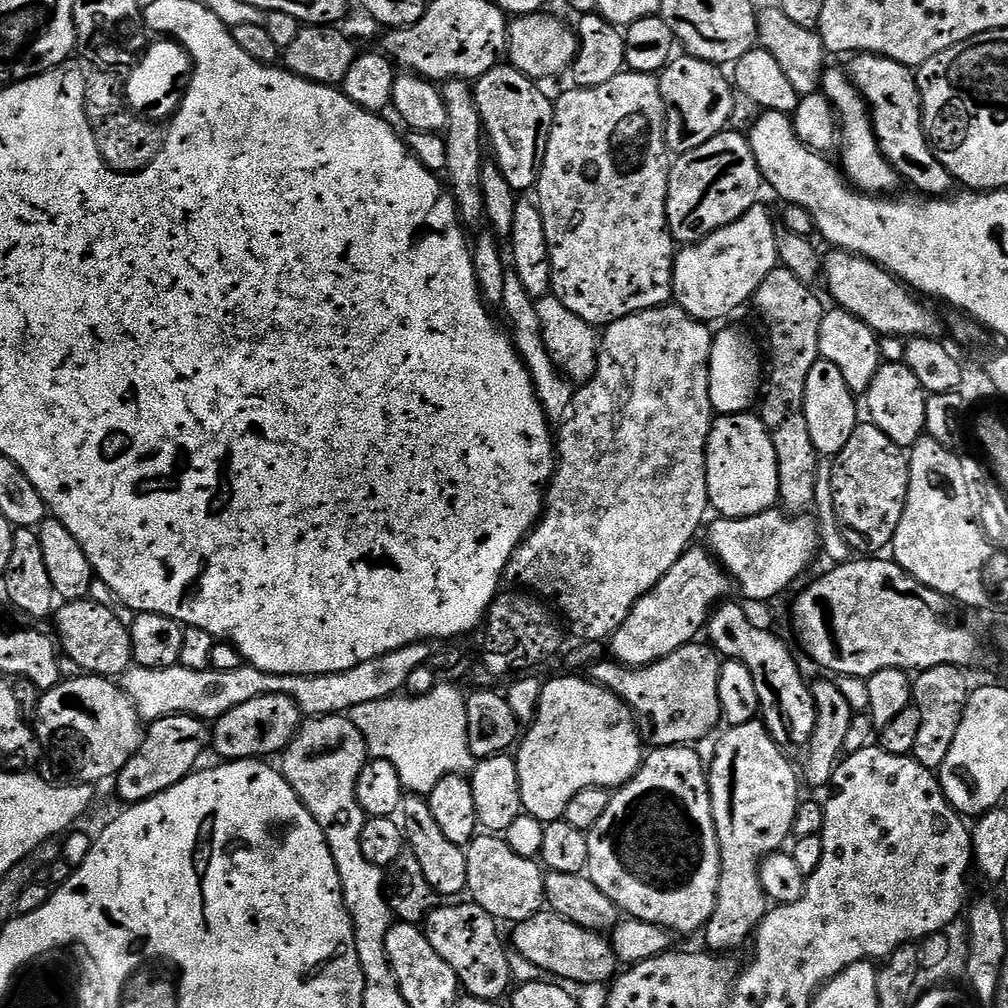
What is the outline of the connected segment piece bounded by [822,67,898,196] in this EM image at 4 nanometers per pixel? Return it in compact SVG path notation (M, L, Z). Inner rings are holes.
M829 67L822 81L822 95L836 108L838 123L842 133L842 147L839 149L839 167L846 177L847 183L857 192L867 192L869 196L892 194L898 185L896 171L892 163L880 153L880 143L876 140L876 132L872 128L872 117L868 105L855 84L848 79L847 71Z

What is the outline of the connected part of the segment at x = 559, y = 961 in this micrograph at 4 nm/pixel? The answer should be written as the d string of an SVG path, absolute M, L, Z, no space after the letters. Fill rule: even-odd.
M541 910L511 929L511 947L530 962L534 962L544 974L560 982L573 980L576 984L604 984L617 975L618 957L612 949L609 937L591 932L551 910Z

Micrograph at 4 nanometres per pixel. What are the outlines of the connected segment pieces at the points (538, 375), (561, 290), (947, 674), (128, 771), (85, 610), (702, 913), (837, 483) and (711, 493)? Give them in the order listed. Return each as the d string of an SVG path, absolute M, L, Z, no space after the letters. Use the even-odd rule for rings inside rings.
M514 270L506 274L506 287L502 290L502 311L512 323L511 338L516 344L518 354L524 360L524 365L528 367L528 373L532 375L532 384L536 387L536 396L544 407L544 413L548 415L549 421L563 421L572 406L574 385L550 358L546 342L542 338L542 322L538 322L536 300L526 290L526 286L522 286L522 278L518 278Z
M625 70L619 72L614 78L610 78L610 82L605 82L603 86L594 86L593 88L577 88L569 87L569 92L564 92L560 97L555 97L554 111L552 114L552 129L550 130L550 138L546 142L546 158L542 162L542 170L540 171L540 180L534 189L535 195L540 195L538 199L538 207L542 214L542 226L546 226L546 246L550 250L550 266L552 267L552 291L551 295L556 296L562 302L562 306L566 306L566 310L570 310L574 314L578 314L578 318L582 318L586 322L597 326L607 326L613 324L615 320L626 318L630 314L638 314L645 312L651 308L665 307L673 299L672 294L672 271L676 265L677 245L672 238L672 232L668 228L668 215L666 214L666 198L668 197L668 169L670 167L670 153L668 151L668 143L666 142L666 130L664 129L664 99L662 98L662 90L660 89L659 79L651 72L634 72Z
M944 664L940 668L930 668L919 673L913 681L913 705L922 716L922 725L912 755L920 765L932 771L944 764L958 726L961 725L964 703L970 691L970 683L963 672L957 665Z
M185 714L151 721L134 758L130 758L130 762L126 762L124 769L115 777L117 794L124 799L125 805L129 805L149 800L170 790L170 786L192 775L194 769L201 763L200 755L203 754L204 748L206 752L209 744L209 725L199 716Z
M91 598L70 600L55 609L55 639L63 655L78 662L81 673L109 678L123 677L133 667L132 634L129 625L118 622L118 614Z
M681 746L678 748L653 747L644 757L644 763L637 770L636 775L622 788L612 792L612 801L606 808L606 814L598 818L598 822L587 833L588 838L588 866L586 875L594 882L608 898L613 900L631 919L645 920L651 924L657 924L659 928L669 933L675 932L696 932L707 925L709 918L714 914L718 902L720 890L720 842L716 833L716 823L712 813L712 795L708 789L708 772L706 764L700 761L697 749L692 746Z
M871 422L857 423L854 434L850 434L850 442L846 442L846 446L842 446L842 450L834 457L832 465L832 489L834 490L834 510L836 517L840 523L840 528L844 531L844 537L848 543L849 549L856 554L880 554L880 552L889 547L894 538L894 534L898 530L898 522L902 522L902 510L906 506L906 498L908 497L908 456L905 449L899 448L893 440L886 438L886 434L882 434L882 430L878 430L878 426Z
M751 411L735 412L733 416L717 415L713 419L706 446L706 486L709 505L729 520L757 516L777 507L778 462L774 442L770 442L770 434L759 415Z

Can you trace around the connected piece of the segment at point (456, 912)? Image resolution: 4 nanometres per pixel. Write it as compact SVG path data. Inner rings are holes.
M444 902L432 911L427 918L422 921L422 927L430 946L446 958L446 962L454 970L454 974L460 979L460 987L467 995L478 998L479 1000L499 1001L500 996L507 997L514 981L510 965L507 961L509 949L506 947L506 940L500 937L501 925L491 916L486 914L482 906L471 902L456 904L460 902Z

